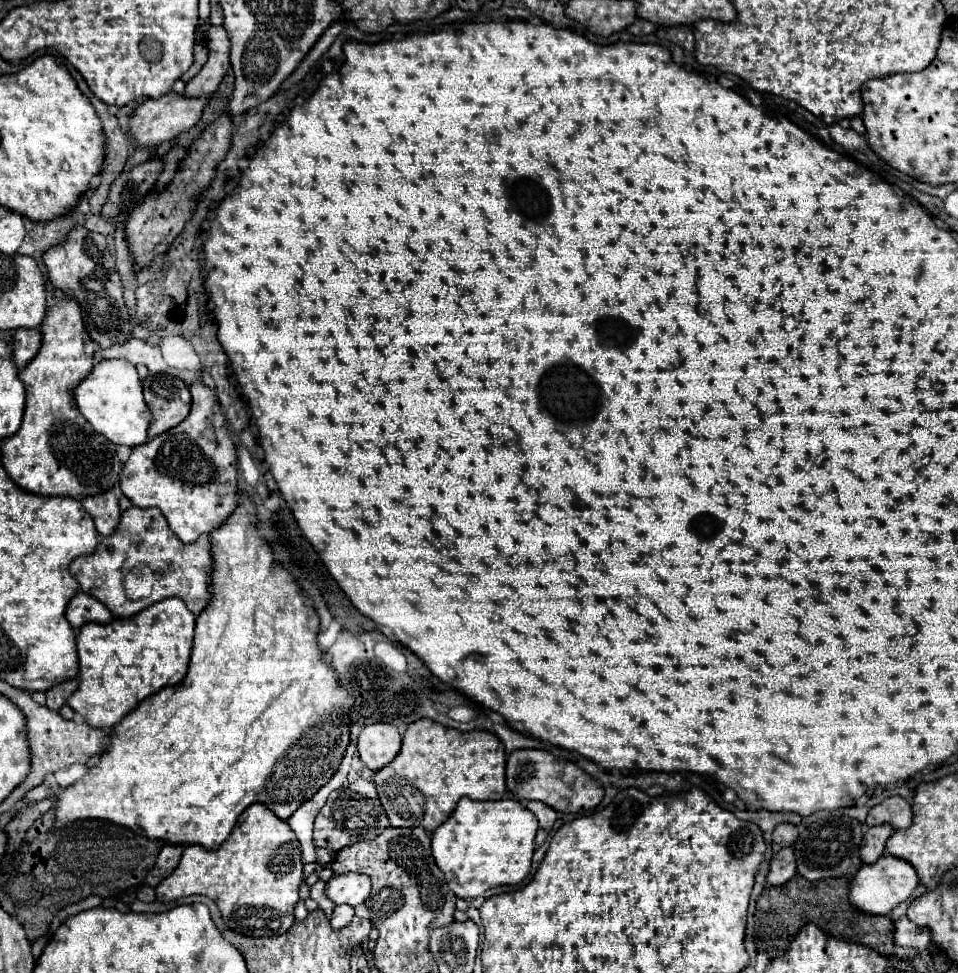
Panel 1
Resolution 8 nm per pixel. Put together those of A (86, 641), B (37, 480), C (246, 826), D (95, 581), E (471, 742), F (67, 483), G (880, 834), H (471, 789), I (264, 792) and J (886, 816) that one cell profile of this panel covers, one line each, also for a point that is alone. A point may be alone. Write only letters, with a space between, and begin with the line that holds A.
A
B F
C
D
E H
G
I
J

